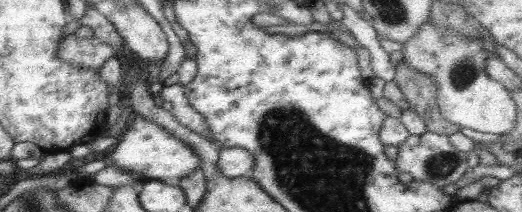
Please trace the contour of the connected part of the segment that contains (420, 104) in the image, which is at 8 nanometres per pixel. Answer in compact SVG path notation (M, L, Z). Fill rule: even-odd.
M400 62L394 68L392 82L403 94L407 108L423 119L425 130L445 136L459 132L460 128L445 121L437 109L436 83L433 78L419 74L404 62Z

